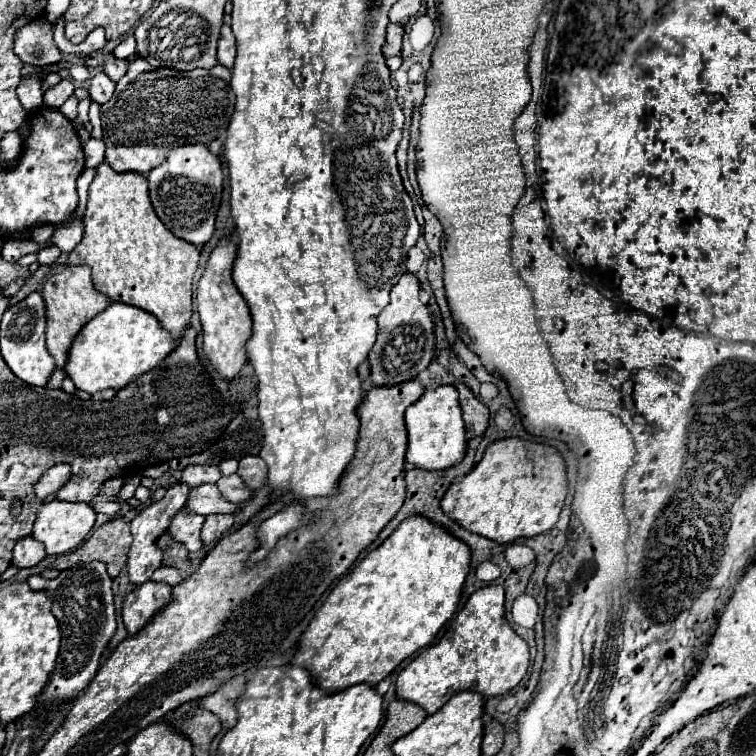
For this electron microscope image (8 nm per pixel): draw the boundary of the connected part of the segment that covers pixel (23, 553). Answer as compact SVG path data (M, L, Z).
M24 536L24 538L16 540L16 544L14 544L12 564L16 564L18 568L28 568L28 566L38 564L44 556L46 556L46 552L44 552L42 544L34 536Z

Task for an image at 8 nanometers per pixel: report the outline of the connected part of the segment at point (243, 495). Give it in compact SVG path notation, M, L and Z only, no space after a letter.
M238 474L222 476L222 480L218 480L218 482L216 482L216 486L218 486L220 494L222 494L226 500L234 502L234 504L238 504L238 502L244 502L244 500L252 498L252 492L242 484L242 478L240 478Z

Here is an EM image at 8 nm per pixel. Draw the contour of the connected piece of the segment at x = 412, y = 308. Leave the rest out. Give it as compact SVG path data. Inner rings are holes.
M402 274L398 284L390 290L390 302L378 316L378 340L370 350L368 362L372 366L372 382L378 386L400 384L416 378L434 358L434 332L426 304L420 302L420 282L416 274Z

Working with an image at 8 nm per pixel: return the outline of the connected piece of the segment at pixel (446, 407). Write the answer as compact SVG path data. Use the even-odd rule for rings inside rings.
M454 384L426 390L420 400L406 408L408 452L406 462L420 470L446 470L458 464L466 454L466 430Z

